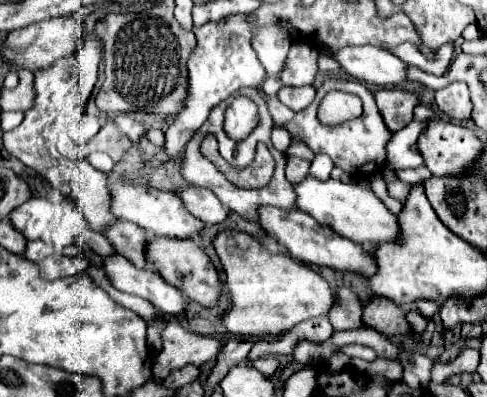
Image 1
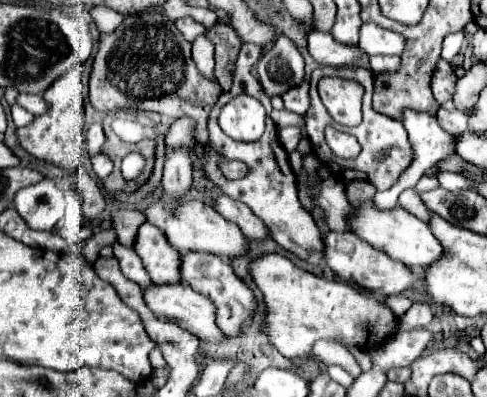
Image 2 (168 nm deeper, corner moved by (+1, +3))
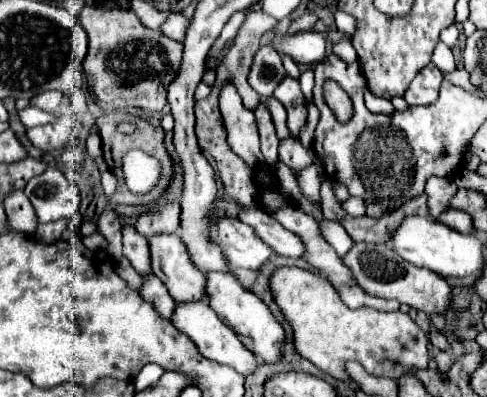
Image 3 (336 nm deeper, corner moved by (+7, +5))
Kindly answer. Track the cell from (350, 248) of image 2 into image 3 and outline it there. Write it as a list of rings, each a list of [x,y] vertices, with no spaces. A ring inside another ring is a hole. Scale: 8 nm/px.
[[[354,243],[350,253],[344,257],[344,263],[356,275],[356,281],[376,297],[396,299],[406,303],[408,307],[424,313],[446,313],[452,305],[452,287],[436,273],[428,269],[420,269],[408,261],[404,261],[398,253],[392,251],[390,245],[372,245],[372,243]]]

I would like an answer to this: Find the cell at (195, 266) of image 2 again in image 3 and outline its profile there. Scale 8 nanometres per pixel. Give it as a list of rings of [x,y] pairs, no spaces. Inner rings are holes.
[[[212,271],[206,275],[208,275],[208,303],[216,311],[216,315],[222,319],[222,323],[228,323],[228,327],[236,331],[238,339],[264,363],[280,361],[286,335],[282,325],[270,313],[270,309],[252,291],[244,289],[234,275],[224,271]]]

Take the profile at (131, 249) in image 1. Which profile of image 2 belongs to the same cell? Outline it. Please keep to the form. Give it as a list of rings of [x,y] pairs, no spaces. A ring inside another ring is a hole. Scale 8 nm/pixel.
[[[142,223],[136,233],[134,251],[154,283],[180,283],[180,253],[168,245],[158,227]]]

